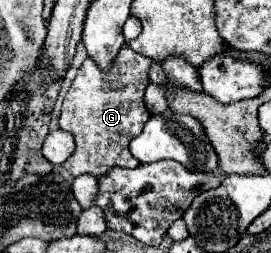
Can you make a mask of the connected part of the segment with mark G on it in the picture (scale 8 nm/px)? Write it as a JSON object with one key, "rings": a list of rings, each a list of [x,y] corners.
{"rings":[[[127,46],[119,52],[111,72],[101,72],[95,64],[91,64],[91,58],[83,62],[73,86],[65,96],[63,112],[59,118],[59,126],[73,132],[77,140],[77,150],[63,164],[63,168],[71,176],[91,174],[95,178],[103,178],[103,174],[107,174],[115,166],[139,166],[139,160],[135,160],[129,152],[129,142],[141,132],[143,124],[151,116],[143,102],[143,94],[149,84],[151,64],[151,58],[135,54]]]}

